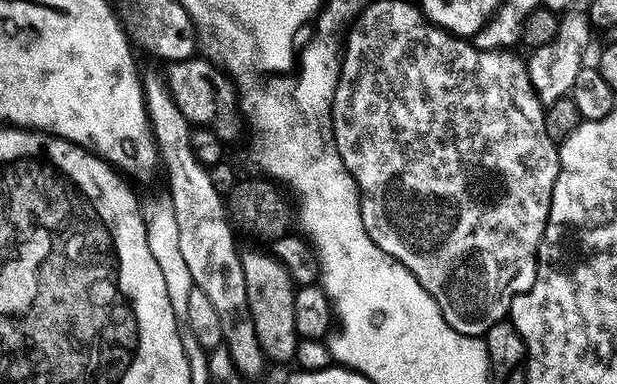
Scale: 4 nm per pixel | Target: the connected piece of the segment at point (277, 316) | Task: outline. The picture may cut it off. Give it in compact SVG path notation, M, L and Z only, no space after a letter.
M248 249L240 253L242 272L246 281L249 313L253 317L258 343L269 362L289 361L296 356L296 328L294 327L294 297L296 289L287 267L273 255L260 249Z

